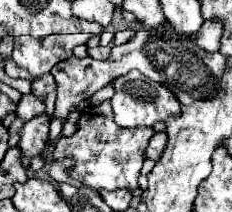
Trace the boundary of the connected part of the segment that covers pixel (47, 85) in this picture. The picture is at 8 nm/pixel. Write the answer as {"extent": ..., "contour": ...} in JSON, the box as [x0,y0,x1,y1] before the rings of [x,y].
{"extent":[32,73,56,115],"contour":[[[46,73],[42,79],[32,81],[32,95],[36,95],[46,105],[46,115],[54,115],[54,103],[56,103],[56,81],[50,73]]]}

